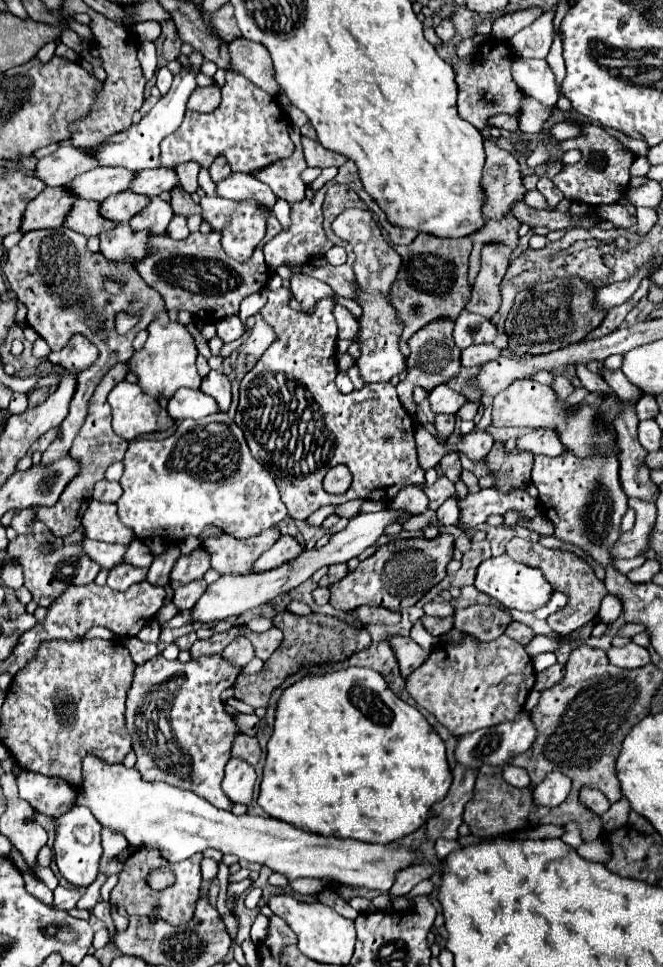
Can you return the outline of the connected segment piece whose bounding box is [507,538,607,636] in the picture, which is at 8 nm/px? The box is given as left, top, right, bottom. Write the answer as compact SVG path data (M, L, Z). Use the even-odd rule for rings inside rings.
M511 538L507 542L507 554L515 560L515 562L521 562L521 564L527 564L527 566L533 566L533 568L539 568L547 582L553 586L553 590L557 592L563 592L567 596L567 606L563 606L559 612L551 614L547 618L547 624L561 636L581 628L583 624L591 622L597 612L599 612L599 604L601 600L605 598L607 590L603 586L603 582L595 576L593 568L579 556L575 556L573 552L565 552L565 550L549 550L541 544L535 544L535 542L529 542L529 540L521 540L521 538Z

